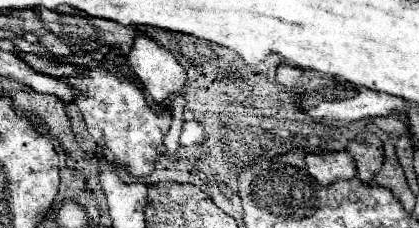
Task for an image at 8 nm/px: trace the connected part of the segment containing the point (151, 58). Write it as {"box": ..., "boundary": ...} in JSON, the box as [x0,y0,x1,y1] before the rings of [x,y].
{"box":[125,31,187,103],"boundary":[[[137,31],[131,53],[127,53],[125,59],[155,103],[179,93],[185,95],[187,87],[183,67],[163,45],[147,37],[143,31]]]}

